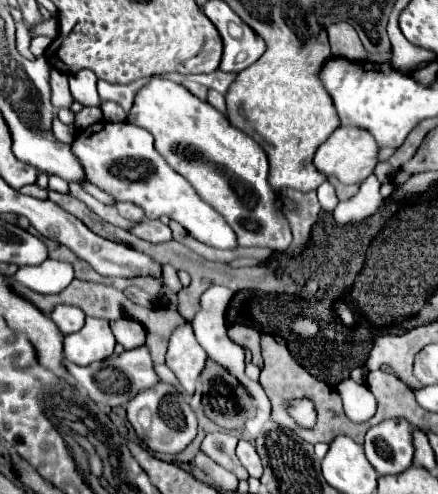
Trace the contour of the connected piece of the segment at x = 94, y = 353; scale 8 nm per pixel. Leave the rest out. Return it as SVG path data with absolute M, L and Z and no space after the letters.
M86 318L86 324L78 332L66 336L66 340L64 340L64 356L66 356L66 360L70 360L74 364L88 366L90 362L108 358L114 352L114 346L116 346L116 340L114 340L114 334L110 330L110 322L102 320L102 318Z

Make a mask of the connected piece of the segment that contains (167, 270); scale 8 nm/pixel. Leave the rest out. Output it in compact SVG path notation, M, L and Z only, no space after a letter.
M166 264L162 266L163 280L168 288L178 293L182 289L182 284L179 280L177 271Z

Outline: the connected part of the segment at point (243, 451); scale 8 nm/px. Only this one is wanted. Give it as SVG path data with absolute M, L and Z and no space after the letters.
M240 440L238 446L236 446L236 456L240 458L242 466L250 472L250 476L254 478L260 478L262 476L262 462L260 462L260 456L256 454L254 446L246 440Z

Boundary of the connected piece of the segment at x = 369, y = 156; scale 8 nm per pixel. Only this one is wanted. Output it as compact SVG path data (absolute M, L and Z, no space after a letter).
M340 126L338 130L334 130L330 134L330 138L318 148L316 156L314 156L314 164L320 172L324 172L326 176L338 176L340 182L344 184L354 184L354 182L362 182L366 176L370 176L374 172L374 166L378 164L378 144L374 140L374 136L370 132L366 132L364 128L356 128L356 126Z

